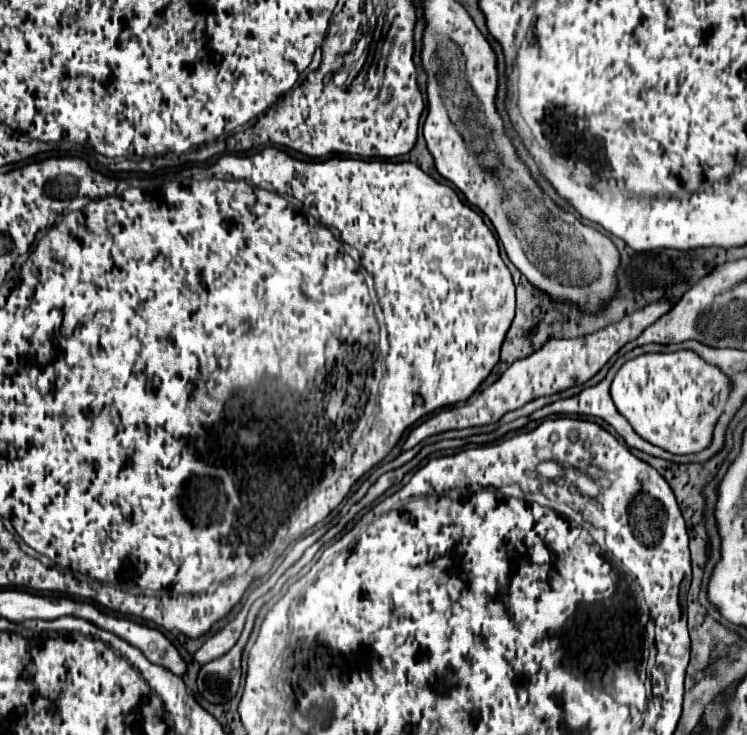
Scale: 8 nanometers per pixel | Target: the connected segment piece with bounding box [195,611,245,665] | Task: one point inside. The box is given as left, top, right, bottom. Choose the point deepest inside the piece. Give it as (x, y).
(221, 642)

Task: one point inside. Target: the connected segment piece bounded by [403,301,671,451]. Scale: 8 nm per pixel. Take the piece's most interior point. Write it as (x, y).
(559, 364)

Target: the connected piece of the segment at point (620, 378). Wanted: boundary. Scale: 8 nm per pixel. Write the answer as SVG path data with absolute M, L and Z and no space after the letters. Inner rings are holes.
M693 351L649 353L627 361L617 371L611 397L619 413L651 444L669 453L691 455L707 449L713 441L713 429L729 395L729 383L723 385L723 381L729 381L729 377ZM715 401L719 403L713 407Z

